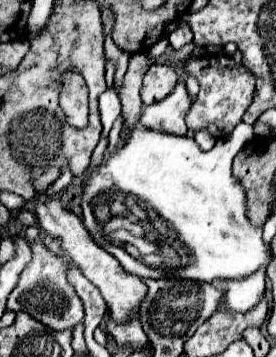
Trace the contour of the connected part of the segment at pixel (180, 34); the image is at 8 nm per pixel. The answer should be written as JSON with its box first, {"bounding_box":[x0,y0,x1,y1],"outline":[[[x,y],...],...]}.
{"bounding_box":[167,26,193,50],"outline":[[[189,26],[175,28],[175,30],[173,30],[173,34],[169,34],[169,36],[167,36],[167,40],[169,40],[169,44],[171,44],[171,48],[173,48],[173,50],[181,50],[185,44],[193,42],[193,32],[191,32],[191,28],[189,28]]]}

